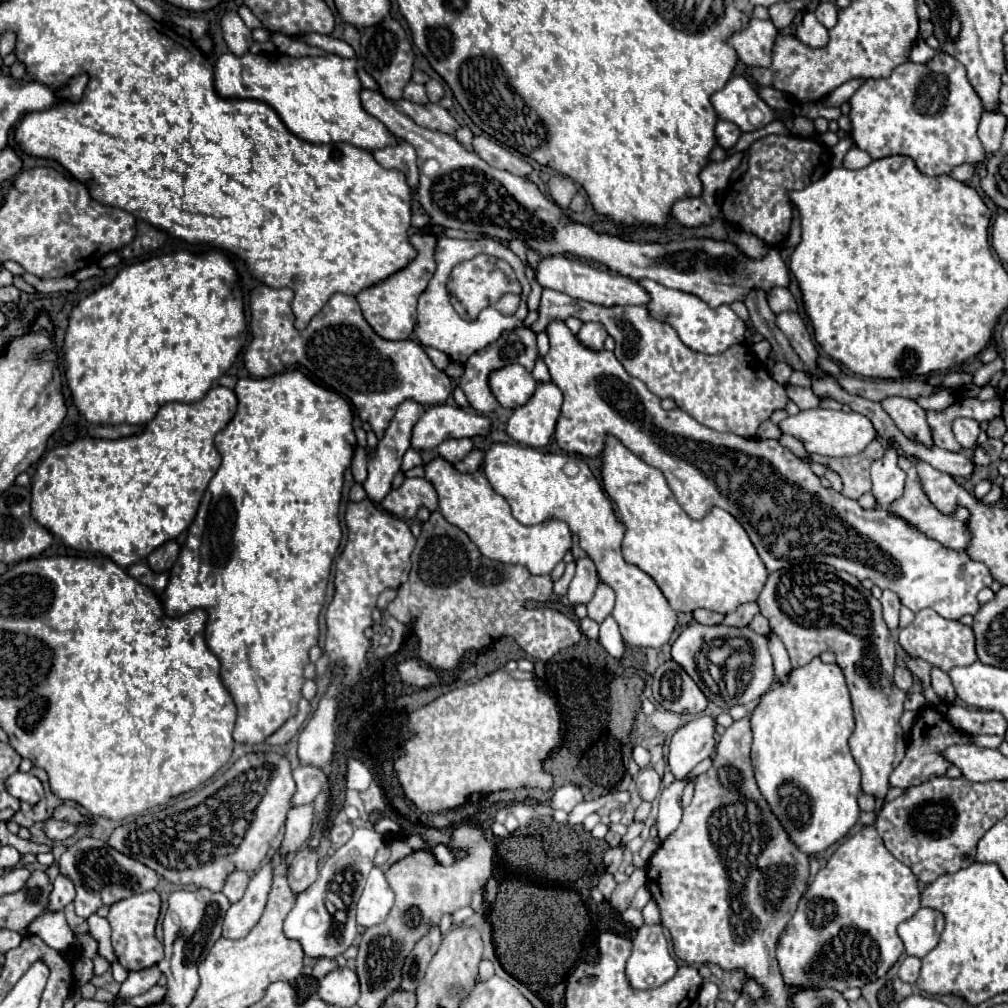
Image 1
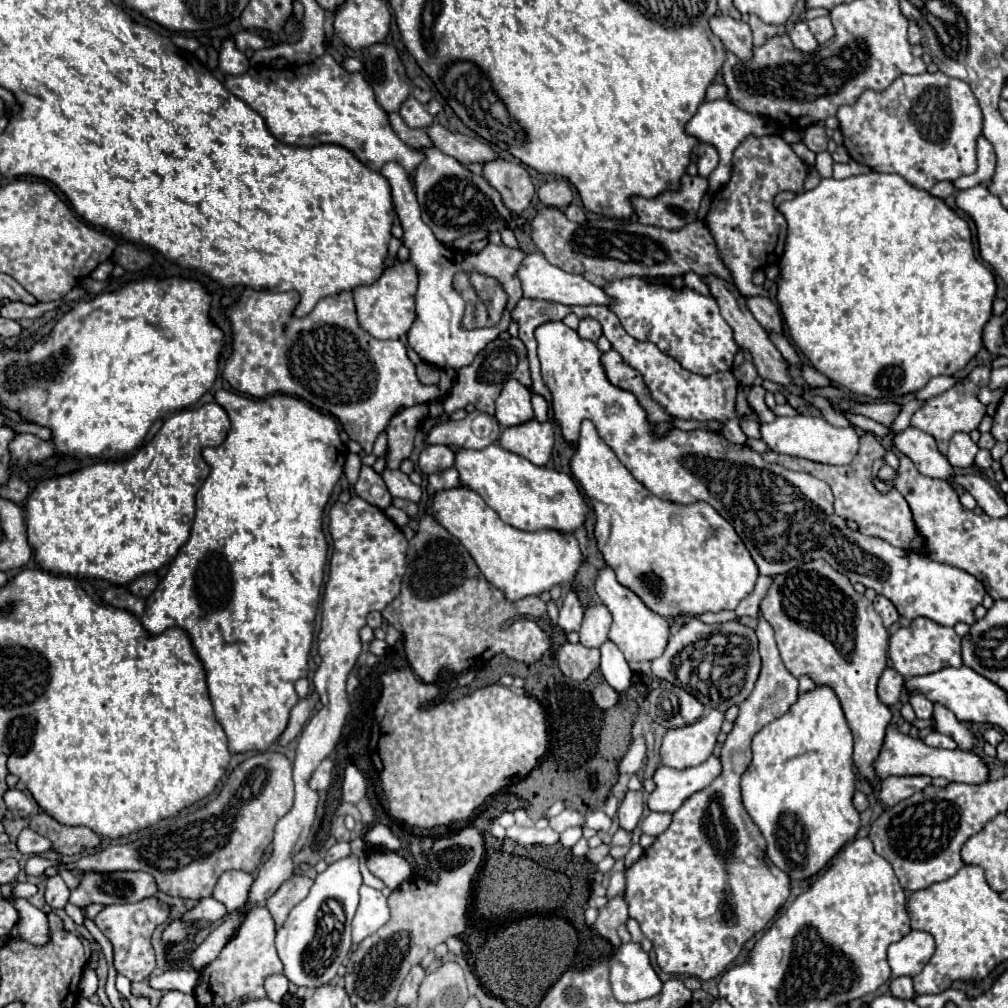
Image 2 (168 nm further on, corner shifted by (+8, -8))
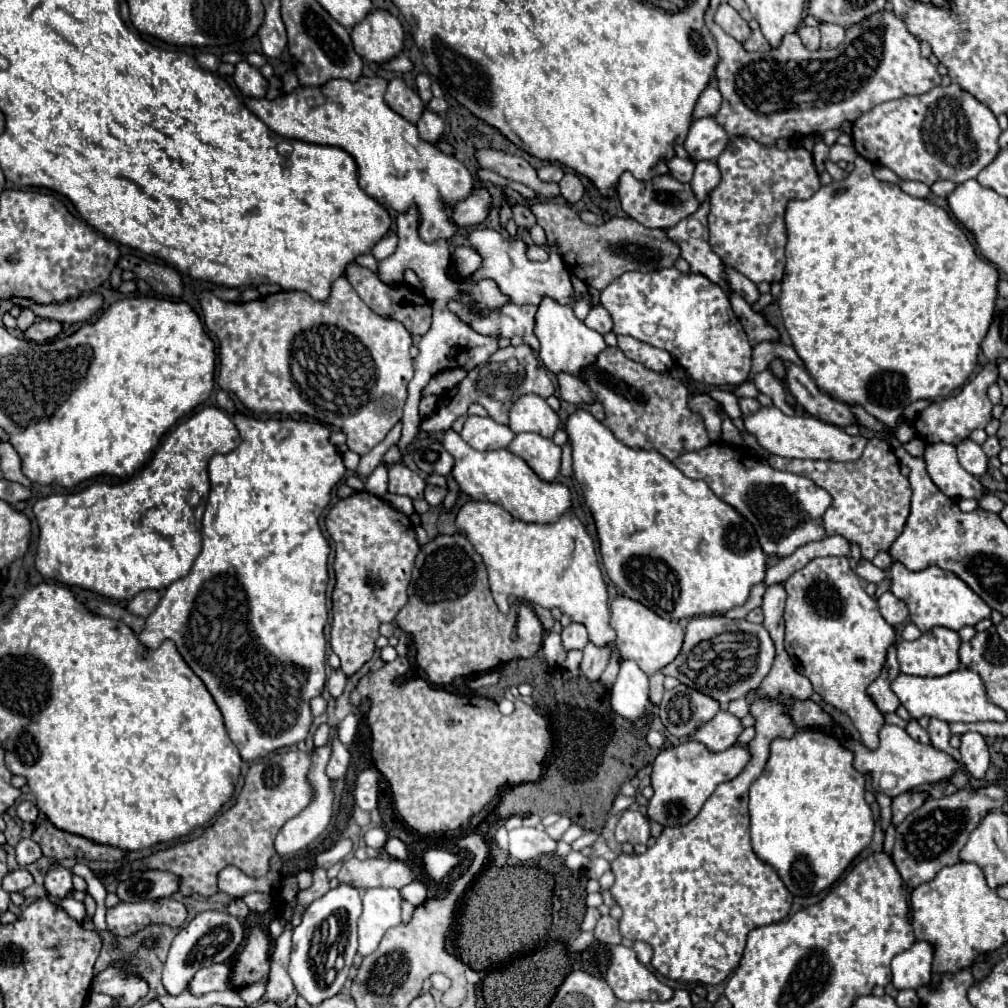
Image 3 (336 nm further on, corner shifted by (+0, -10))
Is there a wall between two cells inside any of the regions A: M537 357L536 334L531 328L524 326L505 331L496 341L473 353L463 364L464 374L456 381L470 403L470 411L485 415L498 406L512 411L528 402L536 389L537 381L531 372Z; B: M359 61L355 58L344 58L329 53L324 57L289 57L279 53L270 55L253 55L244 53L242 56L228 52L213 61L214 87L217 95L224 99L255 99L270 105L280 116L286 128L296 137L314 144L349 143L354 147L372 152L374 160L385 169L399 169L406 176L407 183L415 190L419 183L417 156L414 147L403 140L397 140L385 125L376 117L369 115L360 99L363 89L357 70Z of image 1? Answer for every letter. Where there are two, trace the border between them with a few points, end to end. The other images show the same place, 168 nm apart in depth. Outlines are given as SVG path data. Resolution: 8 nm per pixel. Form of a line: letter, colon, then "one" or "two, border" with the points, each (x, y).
A: two, border (531, 371), (519, 363), (511, 363), (496, 368), (487, 377), (487, 385), (499, 405)
B: two, border (398, 141), (384, 146), (370, 151)

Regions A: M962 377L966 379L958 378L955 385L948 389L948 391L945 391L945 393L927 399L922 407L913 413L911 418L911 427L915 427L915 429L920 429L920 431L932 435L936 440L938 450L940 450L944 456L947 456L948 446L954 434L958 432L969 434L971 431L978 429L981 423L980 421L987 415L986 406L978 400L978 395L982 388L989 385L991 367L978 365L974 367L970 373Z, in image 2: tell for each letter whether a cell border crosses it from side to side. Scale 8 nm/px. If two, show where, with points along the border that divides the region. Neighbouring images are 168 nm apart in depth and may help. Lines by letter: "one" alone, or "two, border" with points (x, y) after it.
A: one

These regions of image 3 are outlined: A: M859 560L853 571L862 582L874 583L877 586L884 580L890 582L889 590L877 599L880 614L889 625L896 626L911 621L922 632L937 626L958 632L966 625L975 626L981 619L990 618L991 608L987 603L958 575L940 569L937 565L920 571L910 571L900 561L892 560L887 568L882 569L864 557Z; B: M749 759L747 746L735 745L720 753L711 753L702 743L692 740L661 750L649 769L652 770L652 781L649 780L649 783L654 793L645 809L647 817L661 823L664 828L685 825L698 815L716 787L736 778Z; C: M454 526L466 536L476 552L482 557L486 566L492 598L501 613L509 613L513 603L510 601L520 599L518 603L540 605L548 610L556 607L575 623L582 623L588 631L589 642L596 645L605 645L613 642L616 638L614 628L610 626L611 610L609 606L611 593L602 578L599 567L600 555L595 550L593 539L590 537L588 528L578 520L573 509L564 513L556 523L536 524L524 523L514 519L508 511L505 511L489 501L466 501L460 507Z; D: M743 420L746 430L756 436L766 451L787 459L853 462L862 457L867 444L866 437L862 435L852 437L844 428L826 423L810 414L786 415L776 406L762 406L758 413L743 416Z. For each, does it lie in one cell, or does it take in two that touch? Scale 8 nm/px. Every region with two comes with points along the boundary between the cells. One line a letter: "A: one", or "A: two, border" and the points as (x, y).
A: two, border (888, 590), (905, 604), (908, 609), (909, 620)
B: one
C: one
D: one

